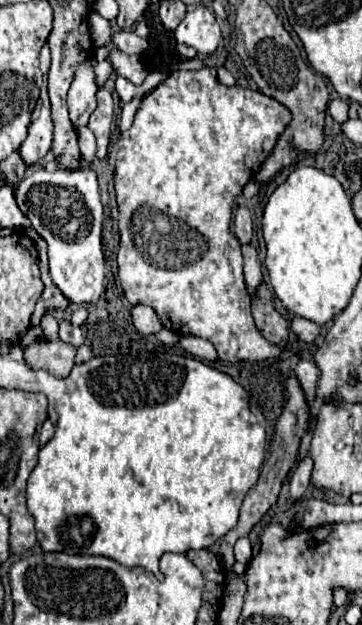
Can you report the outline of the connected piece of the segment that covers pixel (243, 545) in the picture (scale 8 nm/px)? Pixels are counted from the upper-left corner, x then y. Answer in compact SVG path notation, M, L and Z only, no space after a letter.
M247 537L237 539L237 543L235 543L235 561L245 563L245 565L251 561L251 545L249 545Z

